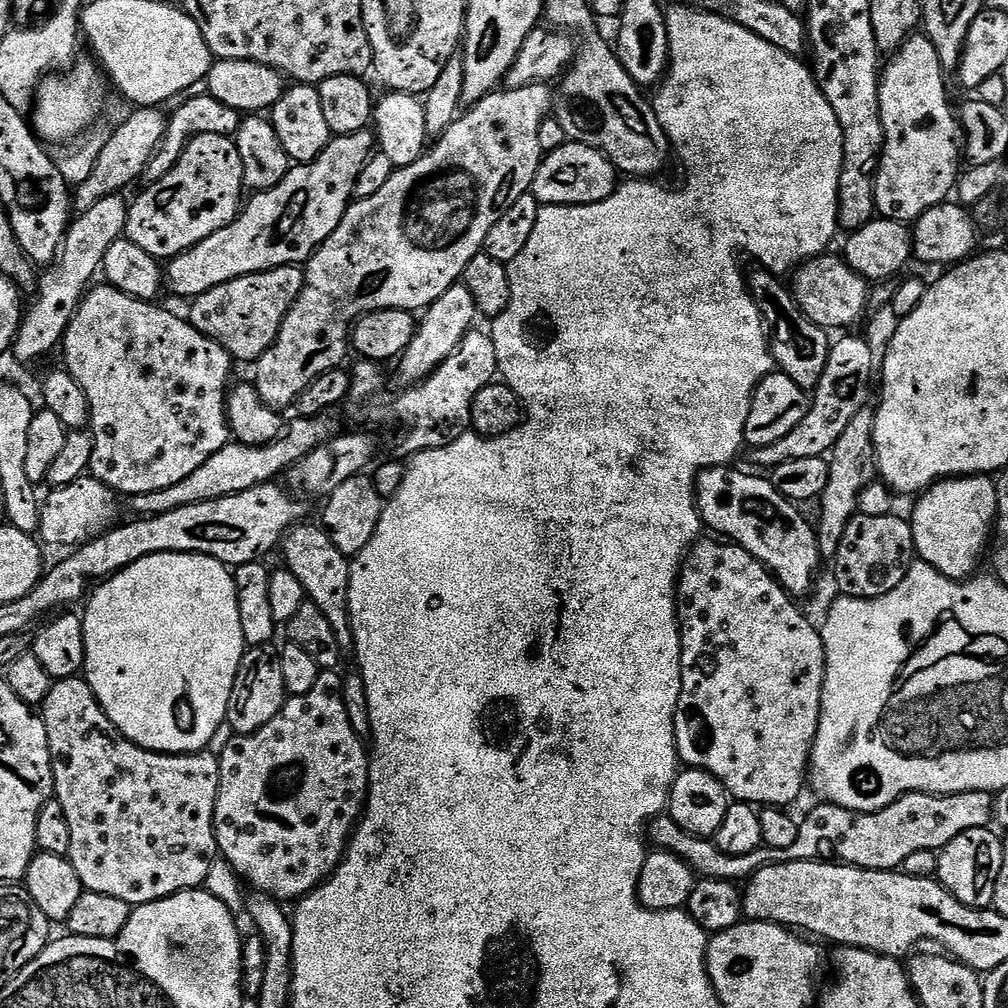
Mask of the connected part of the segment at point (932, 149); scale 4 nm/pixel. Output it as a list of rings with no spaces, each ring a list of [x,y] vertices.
[[[913,34],[902,45],[897,52],[891,53],[887,57],[880,73],[880,113],[882,114],[882,126],[884,127],[884,153],[880,156],[880,169],[876,171],[876,211],[883,219],[899,220],[901,222],[914,222],[926,210],[934,206],[945,203],[953,195],[957,187],[958,177],[961,175],[962,167],[962,148],[958,143],[958,116],[954,111],[954,104],[948,101],[948,88],[944,85],[946,73],[944,67],[940,65],[938,50],[929,42],[927,36],[923,34]]]

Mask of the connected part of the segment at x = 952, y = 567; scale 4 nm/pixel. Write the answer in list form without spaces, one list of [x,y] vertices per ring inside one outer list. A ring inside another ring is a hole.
[[[954,476],[929,488],[916,502],[916,509],[913,510],[912,516],[910,515],[916,556],[951,580],[967,580],[977,575],[979,568],[976,567],[979,566],[983,556],[985,559],[996,527],[998,510],[996,480],[992,476]]]

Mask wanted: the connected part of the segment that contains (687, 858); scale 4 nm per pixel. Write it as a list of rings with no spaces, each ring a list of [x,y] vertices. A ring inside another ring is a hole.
[[[908,792],[902,798],[898,798],[890,806],[886,806],[882,810],[877,812],[855,812],[854,810],[846,810],[842,806],[837,804],[829,804],[827,802],[817,803],[817,808],[809,814],[808,817],[803,817],[800,820],[800,829],[798,830],[798,842],[794,842],[794,846],[790,846],[790,850],[774,850],[773,848],[759,848],[754,850],[754,854],[726,854],[723,850],[718,850],[715,839],[705,838],[702,836],[695,836],[690,834],[686,830],[682,830],[682,826],[678,826],[678,822],[674,822],[671,816],[665,814],[663,816],[656,817],[651,821],[646,828],[646,836],[650,841],[653,849],[661,852],[669,852],[670,854],[682,858],[682,862],[686,862],[692,867],[693,872],[697,877],[705,880],[730,880],[733,882],[747,881],[749,876],[753,876],[759,868],[765,868],[766,866],[774,866],[775,864],[785,864],[791,860],[823,860],[825,862],[839,862],[841,864],[852,864],[856,868],[865,868],[866,870],[878,870],[879,872],[891,872],[893,870],[903,869],[906,858],[910,858],[910,854],[918,854],[918,850],[930,850],[936,852],[939,849],[944,848],[950,842],[954,842],[954,838],[958,838],[958,834],[966,834],[966,830],[978,830],[979,828],[987,828],[993,823],[994,820],[994,800],[987,792],[959,792],[953,796],[932,796],[929,792]]]

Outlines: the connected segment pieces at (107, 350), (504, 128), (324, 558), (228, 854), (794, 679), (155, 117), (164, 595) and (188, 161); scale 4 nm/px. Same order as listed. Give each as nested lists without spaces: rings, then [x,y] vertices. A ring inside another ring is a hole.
[[[107,282],[97,283],[80,301],[80,307],[76,309],[76,317],[70,322],[68,332],[62,341],[63,367],[78,382],[78,386],[82,386],[92,415],[90,421],[90,435],[92,438],[90,475],[98,482],[113,488],[116,493],[124,498],[145,496],[151,492],[161,492],[170,486],[178,486],[178,482],[190,478],[190,474],[194,474],[194,470],[198,470],[198,466],[202,466],[202,462],[214,458],[214,454],[218,454],[218,450],[222,450],[230,442],[228,393],[230,385],[233,383],[232,367],[234,367],[231,354],[218,342],[206,338],[206,334],[198,331],[183,315],[180,315],[181,317],[175,316],[174,313],[167,312],[166,309],[159,308],[158,305],[159,303],[147,300],[135,300],[130,294],[113,288]]]
[[[531,84],[521,88],[508,88],[492,92],[479,103],[471,105],[463,115],[457,118],[425,151],[424,155],[418,158],[418,162],[405,168],[395,169],[390,182],[386,182],[386,186],[382,186],[382,190],[378,190],[378,194],[365,200],[357,199],[349,204],[342,222],[336,227],[332,237],[316,250],[311,260],[307,261],[304,289],[300,292],[300,298],[296,305],[286,314],[280,327],[280,333],[276,336],[276,341],[272,343],[270,350],[266,350],[266,354],[262,354],[260,359],[255,361],[256,377],[254,377],[254,383],[262,402],[266,402],[266,406],[277,410],[285,410],[284,408],[290,407],[291,404],[293,407],[299,401],[302,393],[322,373],[329,372],[332,368],[340,368],[343,365],[344,355],[350,352],[350,337],[353,327],[360,317],[369,316],[371,312],[381,312],[391,308],[413,314],[419,313],[421,310],[429,308],[434,302],[438,302],[438,298],[442,298],[442,294],[446,294],[446,290],[450,290],[450,286],[461,283],[466,266],[470,266],[474,257],[479,252],[484,251],[484,243],[494,226],[494,222],[498,222],[498,218],[502,218],[502,214],[506,214],[506,210],[510,210],[510,206],[514,206],[514,202],[518,202],[518,198],[531,193],[532,183],[538,174],[538,166],[542,159],[538,134],[542,122],[549,119],[554,108],[554,92],[553,89],[552,92],[550,89],[548,84]]]
[[[307,522],[301,523],[292,529],[282,541],[283,563],[288,571],[294,574],[294,578],[305,588],[307,599],[322,614],[326,614],[326,622],[334,626],[334,638],[338,638],[338,646],[341,653],[352,654],[356,651],[356,643],[352,637],[352,619],[350,618],[350,570],[352,565],[349,557],[334,546],[323,527]]]
[[[336,670],[321,671],[318,682],[314,682],[314,690],[310,694],[301,696],[288,696],[284,701],[282,710],[273,720],[266,722],[262,730],[258,730],[249,736],[233,735],[232,740],[224,744],[224,749],[218,752],[220,758],[220,789],[218,790],[218,802],[214,822],[216,823],[216,847],[219,855],[228,861],[229,869],[241,881],[253,884],[257,893],[265,896],[273,896],[281,902],[299,901],[315,888],[320,887],[333,872],[340,866],[345,852],[348,851],[348,842],[364,811],[364,805],[368,798],[368,765],[370,763],[370,752],[365,741],[354,732],[350,724],[349,715],[346,710],[346,702],[343,701],[343,688],[345,677]]]
[[[701,539],[692,545],[678,577],[678,596],[682,603],[678,608],[680,618],[680,664],[682,666],[682,694],[678,698],[678,710],[674,718],[676,727],[676,752],[689,768],[700,768],[714,774],[726,786],[733,801],[753,806],[792,806],[806,788],[808,762],[812,759],[812,741],[818,734],[822,690],[824,688],[824,638],[819,627],[816,628],[800,613],[795,599],[776,581],[769,568],[754,554],[750,554],[741,544],[721,542],[719,539]]]
[[[159,107],[141,108],[136,112],[105,144],[104,149],[99,149],[96,165],[92,167],[90,178],[86,182],[75,185],[74,208],[77,213],[83,213],[98,202],[102,202],[107,196],[115,196],[123,193],[123,188],[128,188],[148,168],[152,155],[160,148],[164,136],[168,132],[169,117],[163,116]]]
[[[167,552],[166,554],[150,554],[129,568],[123,568],[115,576],[108,577],[99,585],[100,588],[87,597],[88,609],[82,612],[84,621],[84,667],[83,675],[94,690],[102,710],[114,722],[114,726],[139,748],[149,748],[152,752],[170,752],[173,754],[195,754],[205,751],[208,743],[216,736],[220,724],[225,723],[228,715],[228,703],[234,690],[236,675],[246,651],[242,634],[242,618],[238,618],[238,594],[236,593],[236,577],[229,565],[218,562],[202,554],[182,554]]]
[[[201,132],[189,140],[192,141],[185,146],[180,161],[157,184],[150,185],[136,201],[133,199],[128,209],[127,239],[161,262],[167,262],[174,256],[181,256],[198,242],[210,238],[210,234],[232,223],[242,208],[240,192],[245,191],[244,171],[235,139],[223,136],[221,132]]]

